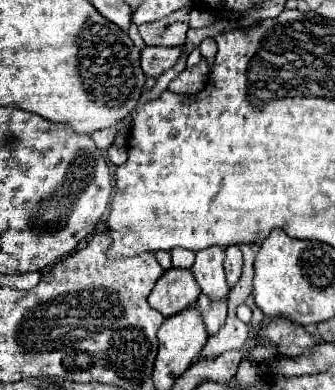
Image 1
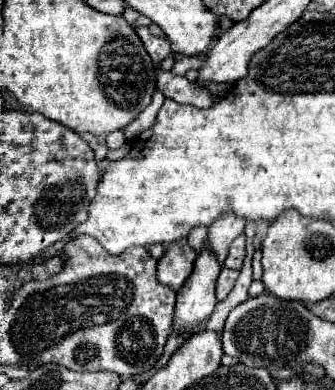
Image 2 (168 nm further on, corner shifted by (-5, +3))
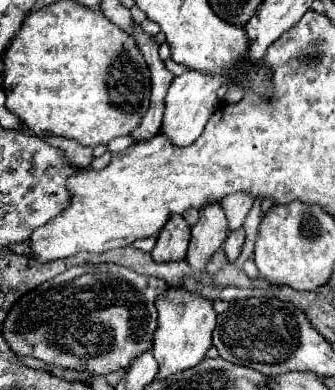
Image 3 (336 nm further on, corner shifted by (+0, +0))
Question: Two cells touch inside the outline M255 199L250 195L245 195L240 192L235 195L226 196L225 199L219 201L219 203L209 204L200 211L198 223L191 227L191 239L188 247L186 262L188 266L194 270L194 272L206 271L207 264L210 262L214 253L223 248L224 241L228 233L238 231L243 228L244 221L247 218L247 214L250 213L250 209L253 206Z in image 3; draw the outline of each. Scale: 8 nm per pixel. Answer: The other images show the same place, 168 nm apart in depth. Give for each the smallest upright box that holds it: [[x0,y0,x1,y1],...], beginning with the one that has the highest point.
[[219,192,255,233],[186,203,227,272]]

